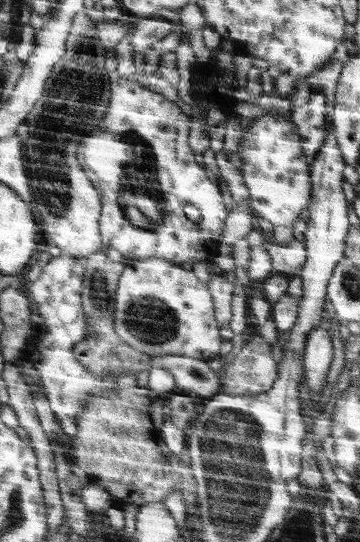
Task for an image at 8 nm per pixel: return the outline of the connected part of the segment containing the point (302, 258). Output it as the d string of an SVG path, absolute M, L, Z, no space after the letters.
M295 238L288 243L273 241L266 249L272 260L273 274L283 275L290 279L304 267L307 258L305 242Z

